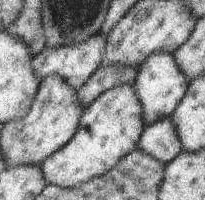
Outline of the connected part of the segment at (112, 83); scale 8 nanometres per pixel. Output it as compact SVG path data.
M101 64L94 74L87 79L86 84L76 90L76 95L87 106L110 88L124 84L133 86L138 73L137 68L132 66Z

